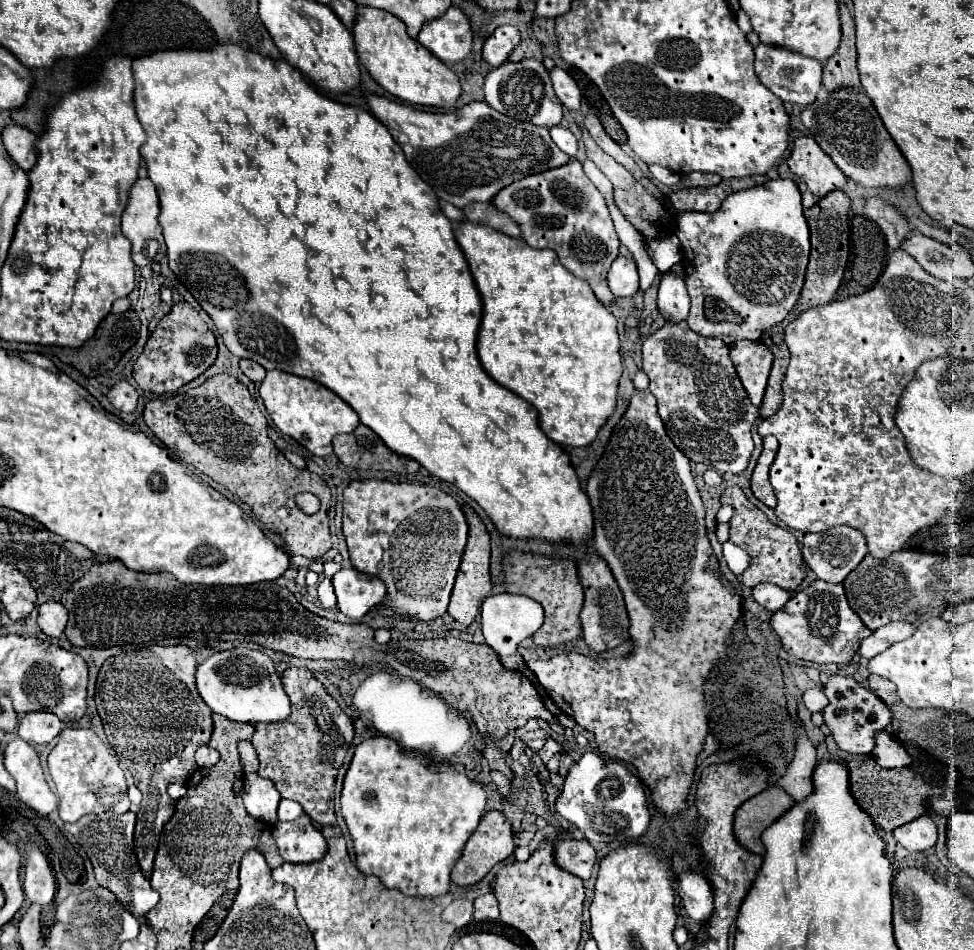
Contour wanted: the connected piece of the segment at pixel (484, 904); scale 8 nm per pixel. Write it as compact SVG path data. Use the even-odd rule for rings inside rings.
M493 894L479 896L473 906L473 918L476 921L497 920L499 918L499 906L497 906L497 900L493 900Z

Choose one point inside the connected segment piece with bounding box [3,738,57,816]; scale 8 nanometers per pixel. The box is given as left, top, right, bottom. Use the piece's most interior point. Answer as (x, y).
(21, 761)

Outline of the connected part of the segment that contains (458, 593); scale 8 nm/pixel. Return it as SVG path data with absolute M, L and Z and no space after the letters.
M463 506L463 512L465 512L467 522L469 522L469 540L467 540L467 548L465 548L465 554L463 554L463 562L461 562L459 574L457 574L453 596L451 596L451 602L449 602L449 614L459 624L471 626L475 616L477 616L477 612L479 612L481 600L485 600L491 594L491 576L489 576L491 546L489 546L487 528L485 528L483 520L475 514L475 510L469 508L469 506Z

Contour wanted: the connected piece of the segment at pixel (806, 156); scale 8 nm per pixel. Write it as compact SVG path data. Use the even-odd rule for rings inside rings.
M801 136L793 142L793 152L791 156L779 164L779 176L781 178L789 178L797 184L801 196L803 196L803 208L811 208L813 204L817 204L823 196L827 196L833 190L839 190L847 184L847 176L837 168L837 164L823 154L823 150L819 148L819 144L811 138L811 136Z

